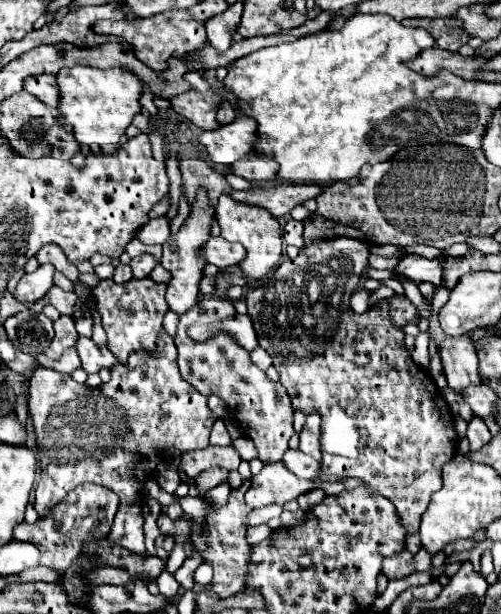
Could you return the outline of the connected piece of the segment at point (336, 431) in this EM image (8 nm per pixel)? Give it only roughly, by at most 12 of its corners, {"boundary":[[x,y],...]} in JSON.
{"boundary":[[311,244],[247,294],[315,484],[361,478],[419,530],[457,450],[369,244]]}

